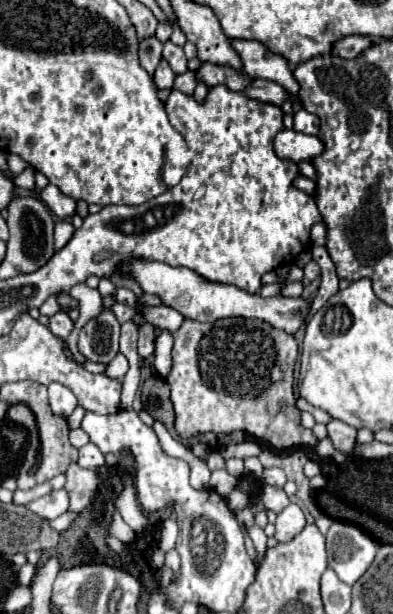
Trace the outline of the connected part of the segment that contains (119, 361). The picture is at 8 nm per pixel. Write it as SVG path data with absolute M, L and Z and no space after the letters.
M118 354L108 366L106 366L106 376L108 378L116 378L116 380L122 380L124 378L124 374L126 374L126 370L128 370L128 360L122 356L122 354Z

